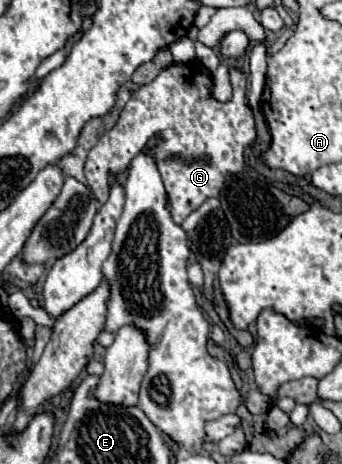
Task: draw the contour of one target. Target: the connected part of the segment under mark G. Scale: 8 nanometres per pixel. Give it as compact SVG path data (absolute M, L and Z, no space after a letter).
M194 60L194 66L190 62L164 68L150 84L132 92L118 124L88 152L84 174L94 196L104 204L108 198L109 176L126 172L136 154L144 152L148 140L158 138L158 144L152 146L148 154L154 158L164 180L174 222L182 224L184 218L208 198L218 198L224 178L242 172L244 150L256 144L254 116L246 98L246 74L240 68L230 68L230 84L234 92L232 100L218 102L212 94L212 74Z

